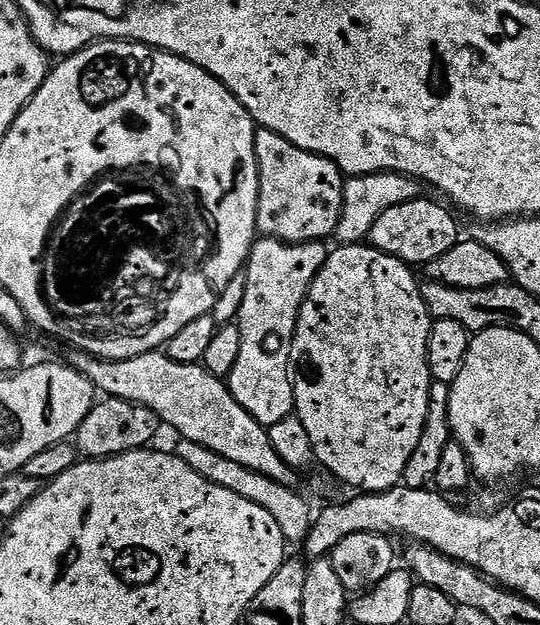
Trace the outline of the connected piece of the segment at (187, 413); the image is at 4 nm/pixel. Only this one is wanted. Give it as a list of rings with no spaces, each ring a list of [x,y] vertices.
[[[70,349],[68,351],[69,358],[67,358],[68,365],[72,366],[73,369],[77,370],[87,381],[93,386],[94,391],[100,392],[105,398],[118,398],[119,400],[127,400],[128,402],[134,402],[140,406],[146,406],[151,408],[155,412],[157,418],[174,430],[178,435],[178,439],[194,442],[195,444],[203,444],[203,448],[211,448],[211,452],[219,452],[219,456],[227,456],[227,460],[232,460],[235,464],[243,464],[243,468],[251,468],[251,472],[259,472],[259,476],[267,476],[271,480],[275,480],[279,484],[284,486],[291,486],[294,488],[300,487],[302,475],[298,471],[290,468],[285,461],[279,456],[279,452],[275,452],[275,444],[271,444],[271,436],[269,435],[268,429],[255,420],[255,416],[251,416],[251,412],[247,412],[247,408],[243,408],[243,404],[239,404],[239,400],[235,400],[235,396],[229,390],[228,385],[222,379],[217,378],[209,370],[205,369],[204,365],[201,364],[179,364],[175,360],[169,358],[168,353],[165,352],[154,352],[151,354],[144,354],[143,356],[135,356],[131,360],[107,360],[106,358],[94,358],[92,354],[83,354],[79,350]]]

